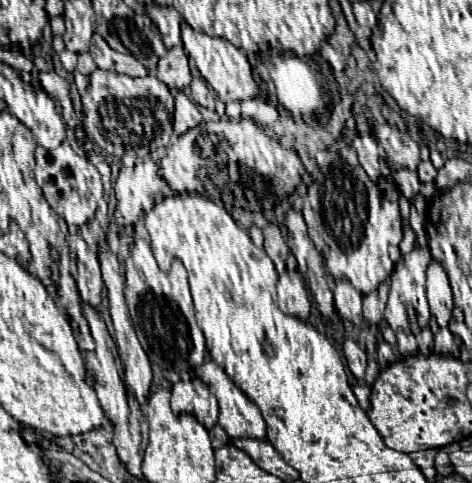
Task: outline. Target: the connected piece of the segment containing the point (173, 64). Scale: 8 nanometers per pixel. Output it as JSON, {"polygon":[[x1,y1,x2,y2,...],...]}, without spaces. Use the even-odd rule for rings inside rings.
{"polygon":[[182,47,168,49,166,57,162,57,162,61,158,61,156,77,162,83,166,83,172,91,180,91,190,85,190,81,192,81,190,67,188,67,188,59,186,59]]}

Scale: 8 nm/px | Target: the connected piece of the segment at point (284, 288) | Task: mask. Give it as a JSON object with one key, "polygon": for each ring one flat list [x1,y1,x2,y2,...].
{"polygon":[[292,253,287,259,286,273,280,275,278,283,278,307,282,313,306,321,310,315,312,299,306,281,297,269,297,261]]}

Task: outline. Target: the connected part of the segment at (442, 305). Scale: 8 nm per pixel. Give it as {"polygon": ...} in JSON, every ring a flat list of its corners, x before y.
{"polygon":[[434,259,428,265,426,293,428,293,432,315,436,317,436,321,438,321,440,327,446,327,448,321,450,321,450,317,452,317,452,309,454,309,452,289,450,289,446,271]]}

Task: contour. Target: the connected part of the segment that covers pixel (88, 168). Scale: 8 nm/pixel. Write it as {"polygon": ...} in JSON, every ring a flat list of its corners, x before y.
{"polygon":[[62,143,54,151,48,151,44,147,36,149,36,177,40,177,42,181,42,191,46,201,60,217,64,217,68,225,80,227,94,217,94,211,102,195,100,173,88,159,78,157,68,143]]}

